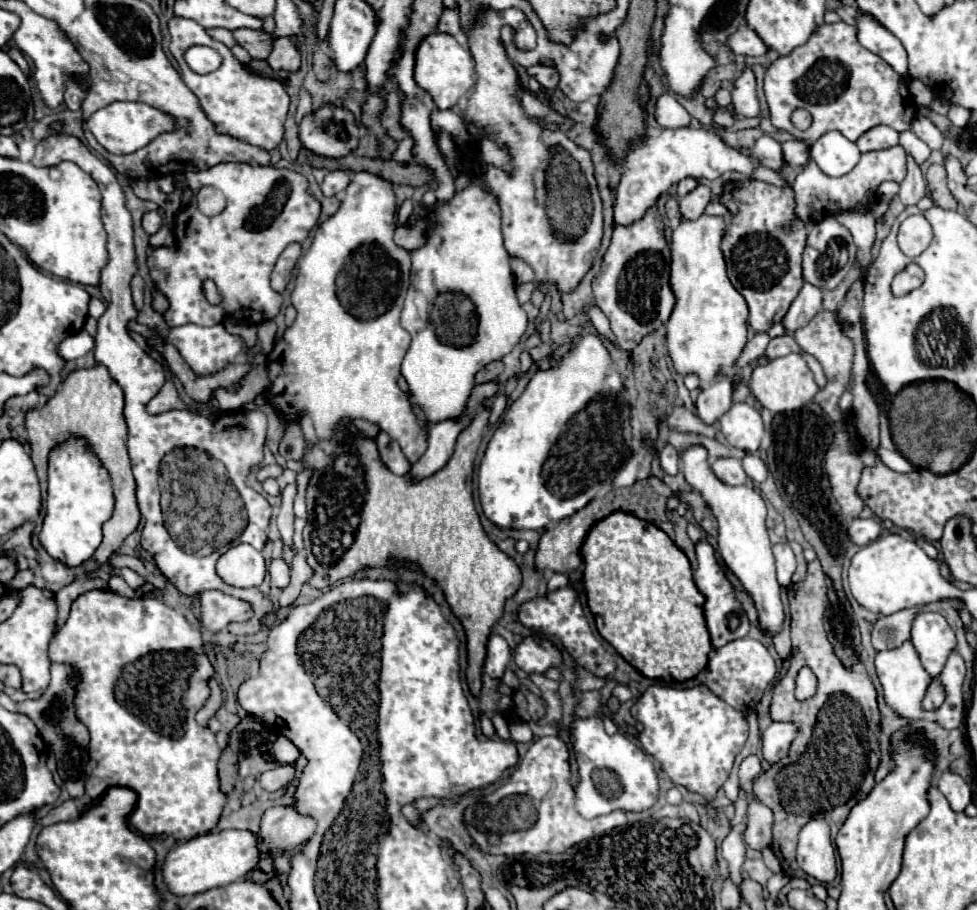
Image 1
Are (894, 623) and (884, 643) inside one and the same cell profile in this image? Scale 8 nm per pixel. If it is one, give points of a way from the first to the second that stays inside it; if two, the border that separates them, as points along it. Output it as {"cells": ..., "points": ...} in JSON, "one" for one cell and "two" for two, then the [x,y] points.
{"cells":"one","points":[[884,633]]}

